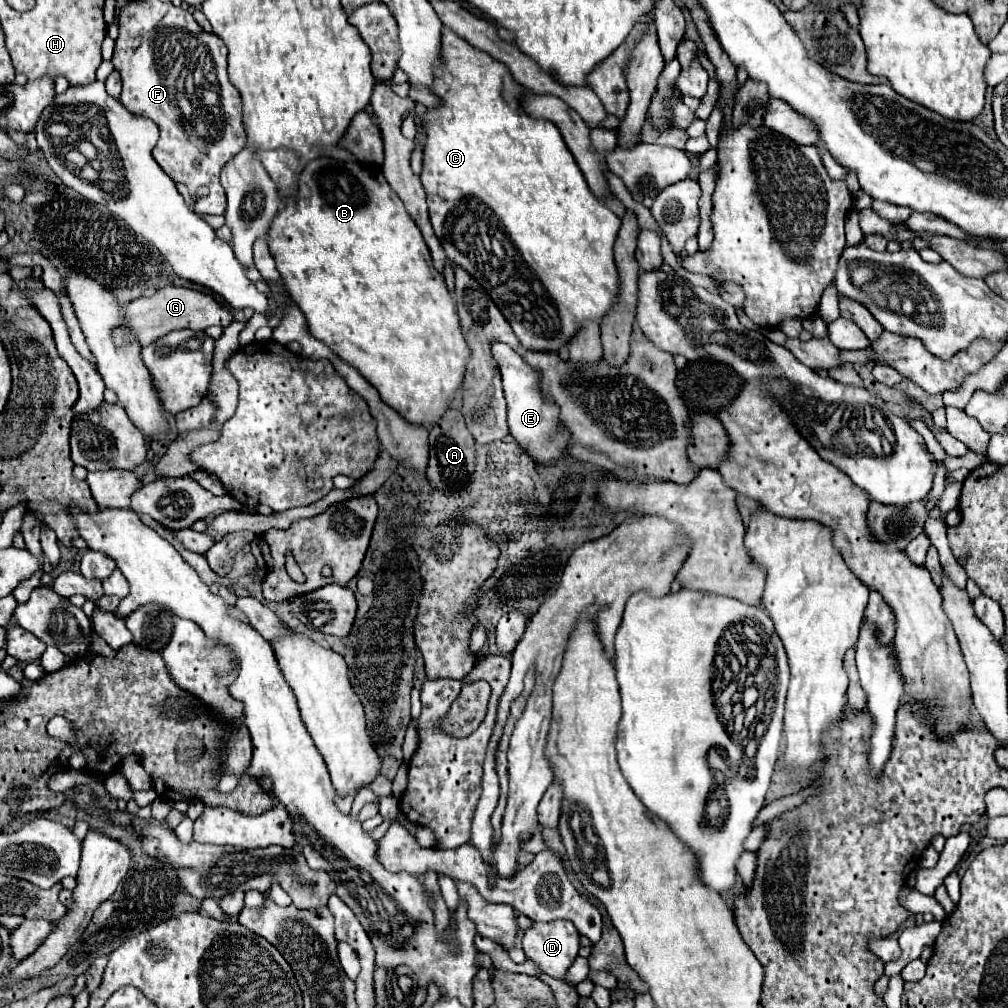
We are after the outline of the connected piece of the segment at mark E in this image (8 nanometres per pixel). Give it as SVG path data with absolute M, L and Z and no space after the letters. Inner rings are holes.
M492 343L492 355L500 367L502 373L502 387L504 387L504 399L508 403L508 427L510 433L516 437L522 447L528 449L530 457L536 457L538 463L550 465L560 455L564 455L564 445L568 443L568 433L558 423L558 407L542 397L542 391L538 389L538 371L532 371L526 361L508 345Z

